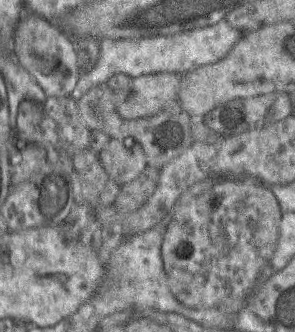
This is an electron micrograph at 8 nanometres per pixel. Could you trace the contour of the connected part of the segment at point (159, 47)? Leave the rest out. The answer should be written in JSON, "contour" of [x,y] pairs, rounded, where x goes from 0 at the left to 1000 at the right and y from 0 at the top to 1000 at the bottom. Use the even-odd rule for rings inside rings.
{"contour":[[[756,57],[685,87],[586,105],[471,117],[339,117],[332,184],[305,214],[275,220],[237,289],[268,304],[308,265],[359,253],[366,238],[397,220],[431,223],[444,235],[525,220],[624,223],[668,202],[712,196],[756,178],[827,99],[834,96],[786,81]]]}

